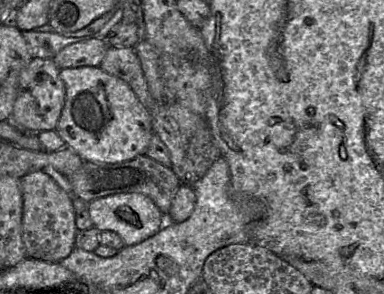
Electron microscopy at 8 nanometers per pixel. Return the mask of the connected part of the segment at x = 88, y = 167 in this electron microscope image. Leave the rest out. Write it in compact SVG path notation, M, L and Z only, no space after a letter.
M140 155L135 157L134 159L113 164L84 161L82 166L67 178L71 183L71 186L75 194L87 203L90 203L94 199L100 197L120 193L140 193L146 195L150 199L152 199L152 201L156 204L158 209L166 217L166 222L168 221L168 214L170 211L173 198L179 186L181 185L180 180L172 170L171 166L164 166L146 155Z

